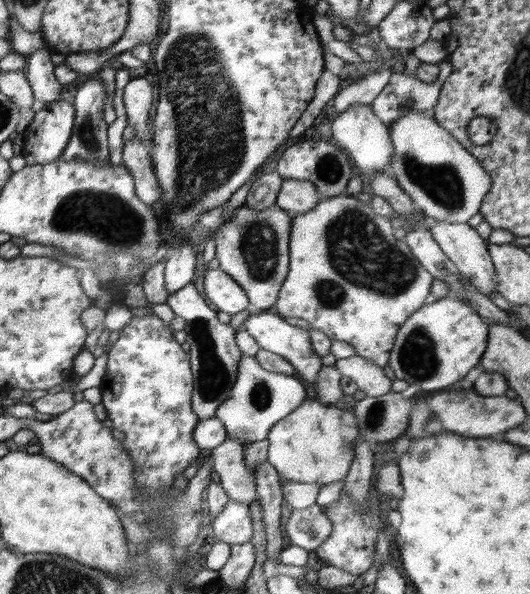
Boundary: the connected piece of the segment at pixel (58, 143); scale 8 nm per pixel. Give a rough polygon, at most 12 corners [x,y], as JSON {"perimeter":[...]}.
{"perimeter":[[45,103],[23,135],[26,165],[48,164],[70,143],[77,110]]}

